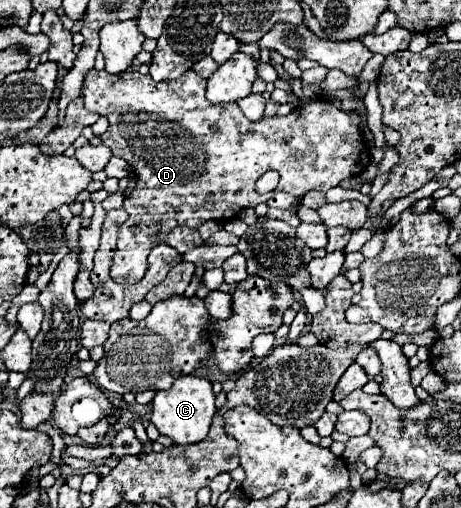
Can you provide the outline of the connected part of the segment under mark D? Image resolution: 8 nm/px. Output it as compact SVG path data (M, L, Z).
M95 68L87 72L83 96L87 110L107 116L109 120L109 128L101 136L101 142L111 148L115 156L123 158L137 176L135 190L123 202L129 218L119 228L117 250L111 264L111 278L119 284L135 284L145 276L151 248L175 226L185 224L189 228L199 228L209 220L225 222L235 218L245 208L255 208L257 204L267 202L269 194L261 196L255 192L257 178L261 178L267 170L277 170L281 174L277 186L279 192L303 196L309 190L327 192L341 180L361 174L369 164L369 150L359 132L361 118L355 112L349 114L335 108L323 98L293 110L287 116L249 122L235 102L227 106L211 106L205 98L205 80L193 70L187 70L177 80L155 82L151 76L131 70L123 74L109 74L107 70Z

